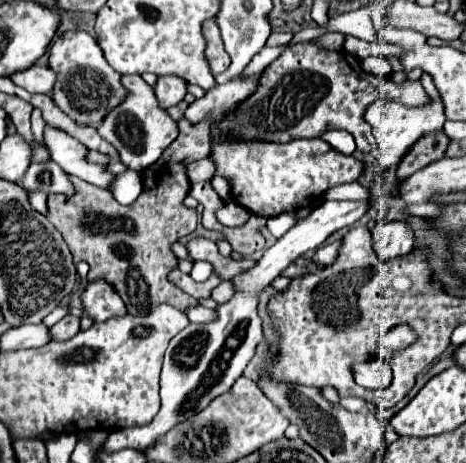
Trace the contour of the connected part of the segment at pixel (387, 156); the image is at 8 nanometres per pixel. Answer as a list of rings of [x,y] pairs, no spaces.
[[[378,100],[378,102],[368,106],[366,120],[376,130],[378,148],[380,148],[380,156],[382,156],[382,158],[378,158],[378,166],[380,166],[382,172],[386,172],[386,170],[398,166],[398,162],[402,162],[402,158],[410,152],[410,148],[420,138],[424,138],[426,134],[442,132],[446,116],[444,116],[442,102],[430,102],[430,106],[420,106],[420,108],[406,108],[406,106],[398,104],[398,102]]]

